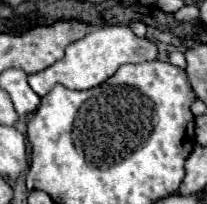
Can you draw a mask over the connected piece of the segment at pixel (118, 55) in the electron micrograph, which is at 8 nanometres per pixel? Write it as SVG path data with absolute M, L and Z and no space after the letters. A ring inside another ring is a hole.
M104 26L104 28L92 30L90 34L86 34L80 40L72 42L66 48L66 54L62 60L54 62L52 66L48 66L46 70L42 70L38 74L30 74L28 82L30 82L32 90L36 94L40 94L42 98L56 84L62 84L70 90L88 90L88 88L102 84L104 80L108 80L122 64L146 62L146 60L156 60L156 58L158 58L156 46L152 42L148 42L146 38L134 36L134 32L128 26Z

